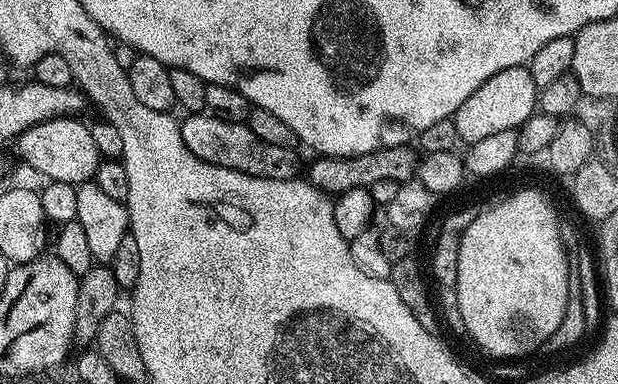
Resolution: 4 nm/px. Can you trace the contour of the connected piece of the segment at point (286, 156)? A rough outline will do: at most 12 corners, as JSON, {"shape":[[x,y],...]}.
{"shape":[[189,113],[183,145],[251,177],[302,174],[294,148],[271,145],[248,122]]}

